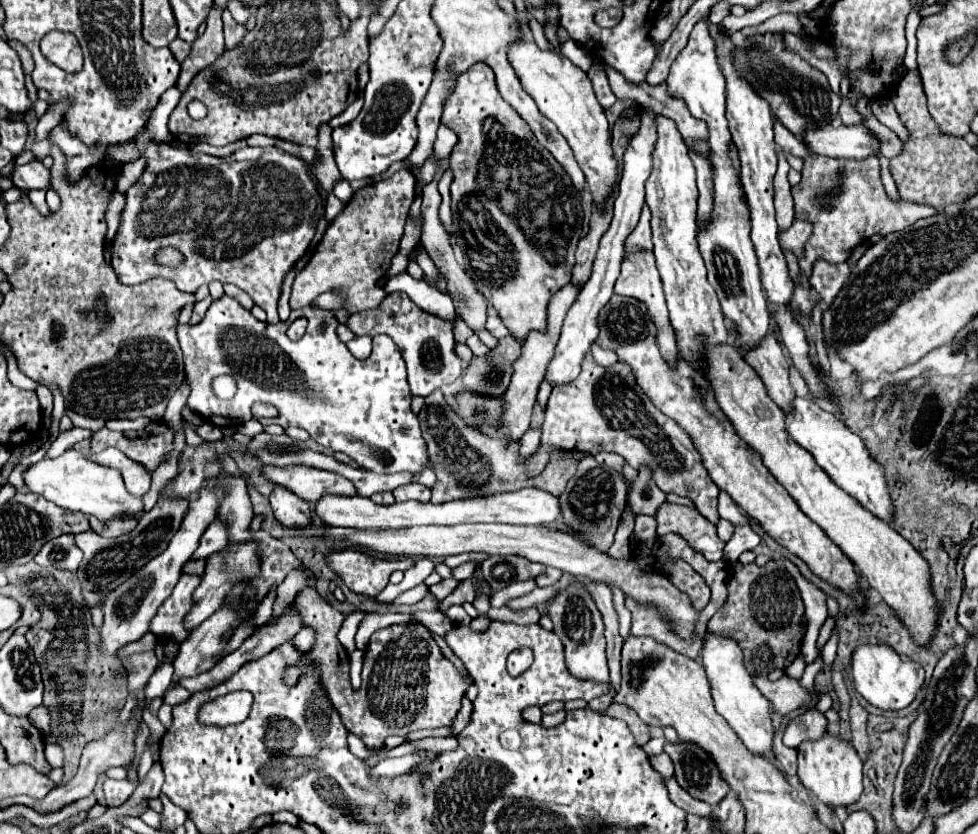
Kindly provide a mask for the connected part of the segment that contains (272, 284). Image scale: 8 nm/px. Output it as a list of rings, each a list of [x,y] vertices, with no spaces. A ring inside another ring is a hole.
[[[150,141],[142,155],[146,169],[124,193],[124,223],[120,221],[112,241],[112,269],[118,281],[122,285],[136,285],[152,277],[166,277],[184,293],[196,293],[200,285],[210,285],[212,281],[234,283],[266,311],[268,323],[278,323],[276,305],[282,281],[296,261],[306,255],[316,233],[316,223],[322,217],[324,199],[320,187],[308,177],[306,163],[276,147],[244,147],[228,157],[212,157],[172,147],[166,141]],[[164,247],[178,249],[184,261],[178,267],[160,265],[156,251]]]

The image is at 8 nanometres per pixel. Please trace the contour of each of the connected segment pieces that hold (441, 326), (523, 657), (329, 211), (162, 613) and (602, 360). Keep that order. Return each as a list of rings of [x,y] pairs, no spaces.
[[[392,293],[380,303],[378,309],[348,315],[346,325],[356,337],[360,335],[374,337],[380,333],[392,337],[406,363],[412,397],[426,397],[434,389],[450,385],[460,377],[460,357],[454,351],[454,335],[452,335],[452,327],[456,321],[460,319],[456,317],[452,321],[446,321],[422,311],[418,305],[414,305],[414,301],[406,293]]]
[[[530,649],[515,650],[507,658],[507,671],[512,677],[517,677],[528,669],[533,661],[533,652]]]
[[[330,194],[327,198],[326,205],[326,219],[330,223],[333,221],[342,209],[344,209],[345,203],[337,199],[333,194]]]
[[[182,575],[172,595],[162,603],[156,617],[152,619],[150,631],[160,639],[170,639],[180,645],[188,633],[184,631],[184,617],[192,607],[192,593],[198,587],[200,577]]]
[[[596,343],[592,345],[592,355],[594,355],[594,359],[596,359],[596,361],[598,361],[602,367],[608,367],[608,365],[612,365],[612,361],[616,361],[616,359],[618,359],[614,351],[600,349]]]

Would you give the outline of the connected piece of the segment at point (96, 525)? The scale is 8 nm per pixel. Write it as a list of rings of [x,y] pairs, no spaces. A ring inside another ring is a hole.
[[[90,519],[92,531],[102,537],[120,537],[130,533],[136,527],[136,519],[110,519],[108,523],[100,523],[98,519]]]

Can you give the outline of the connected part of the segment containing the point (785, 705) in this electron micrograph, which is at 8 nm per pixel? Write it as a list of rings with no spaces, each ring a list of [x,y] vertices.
[[[786,675],[778,681],[770,681],[766,677],[756,677],[754,685],[770,701],[772,711],[776,711],[780,715],[786,715],[810,701],[810,695],[800,687],[800,683]]]

